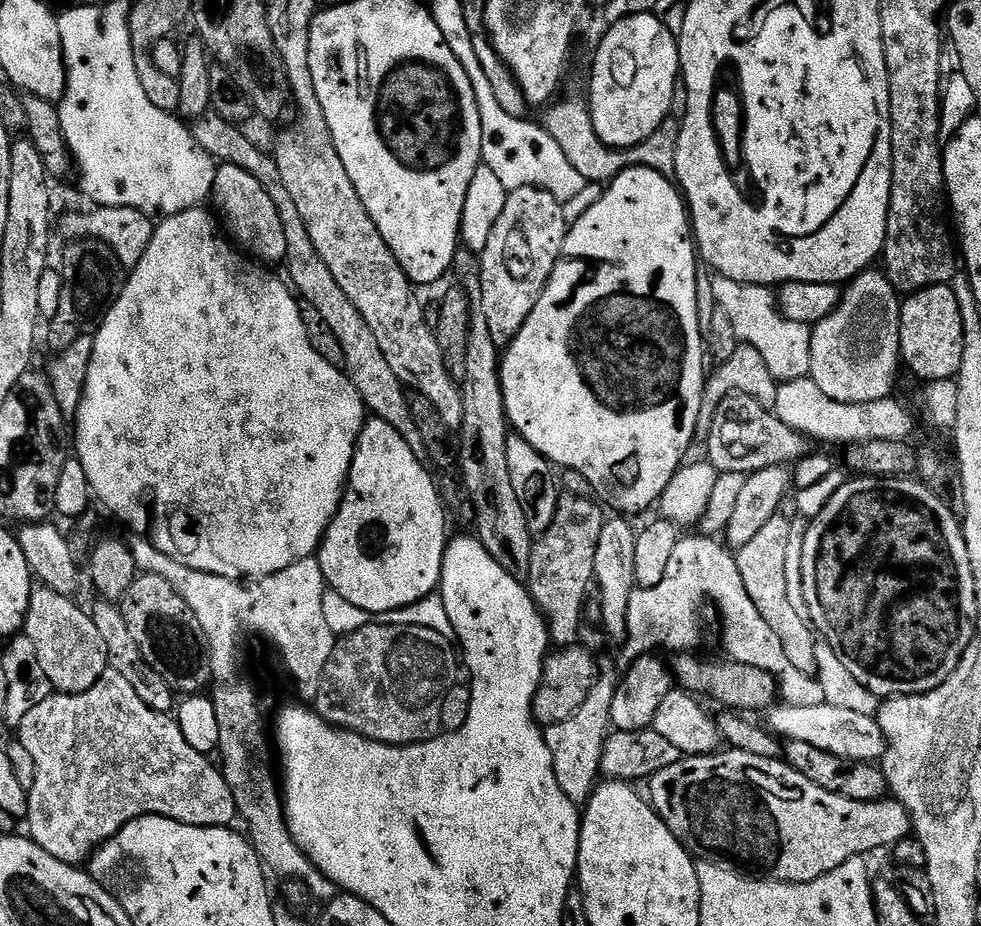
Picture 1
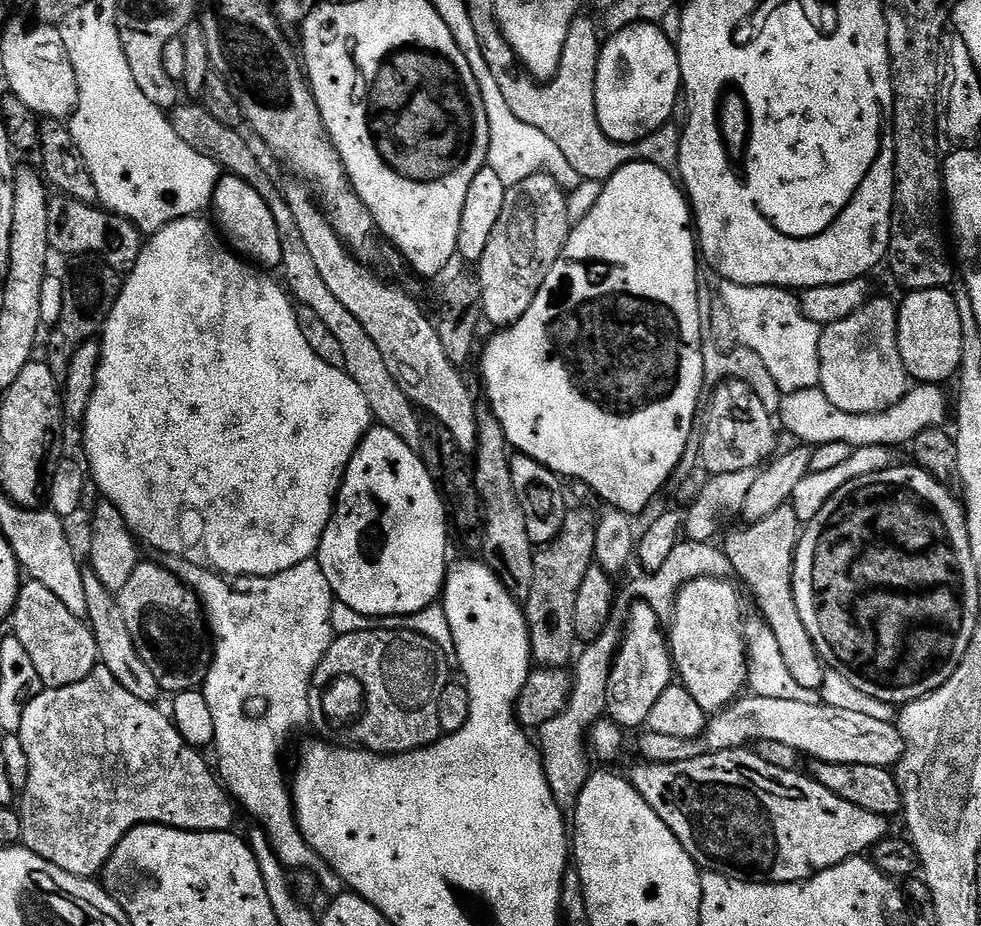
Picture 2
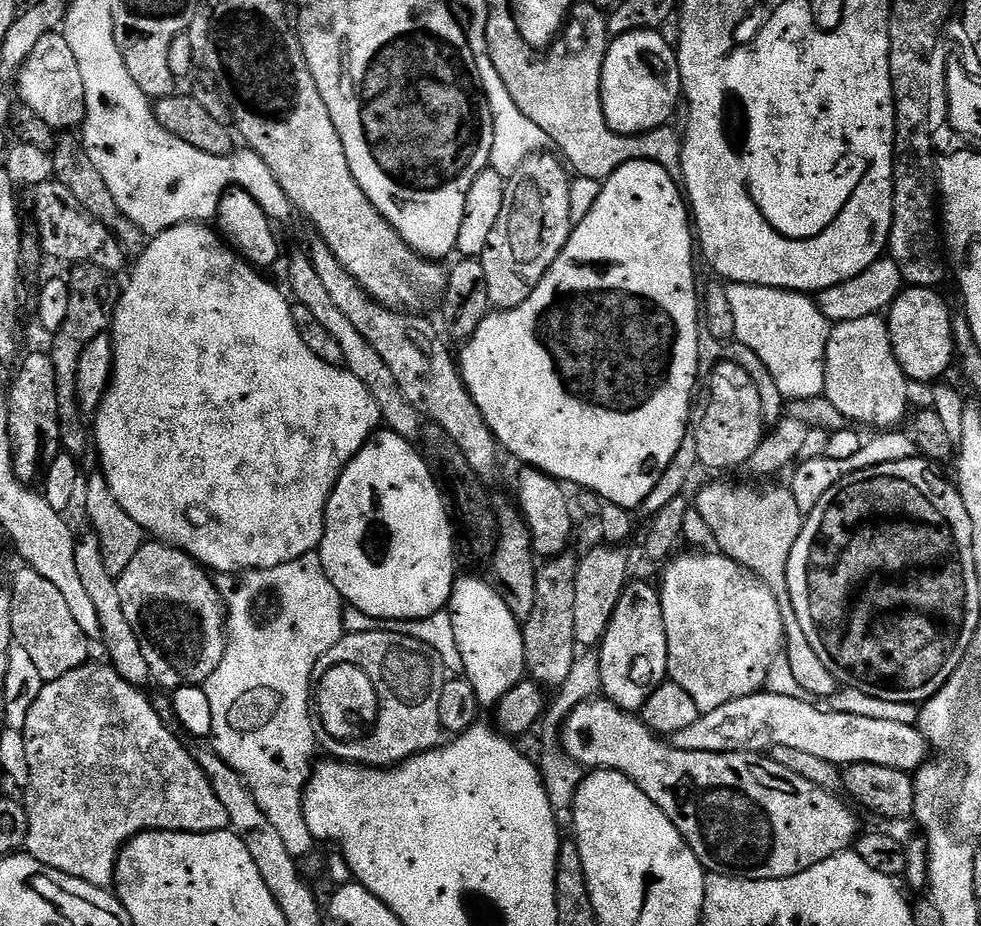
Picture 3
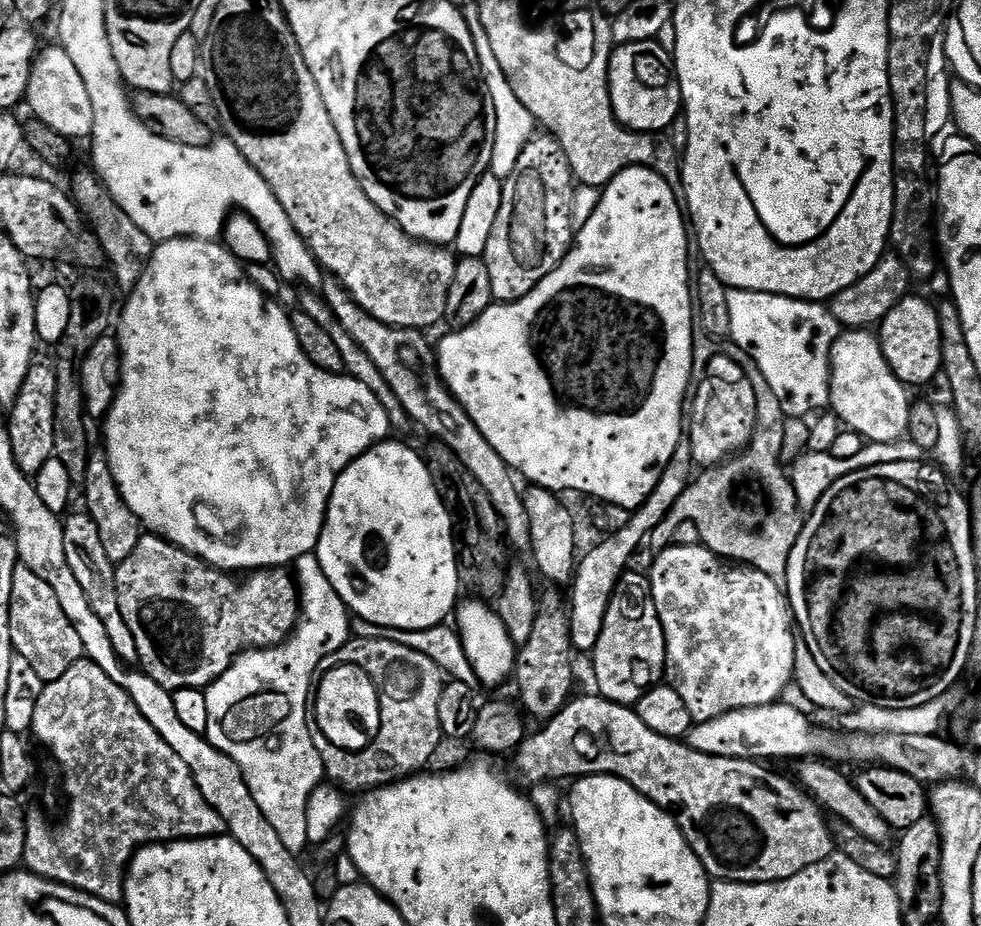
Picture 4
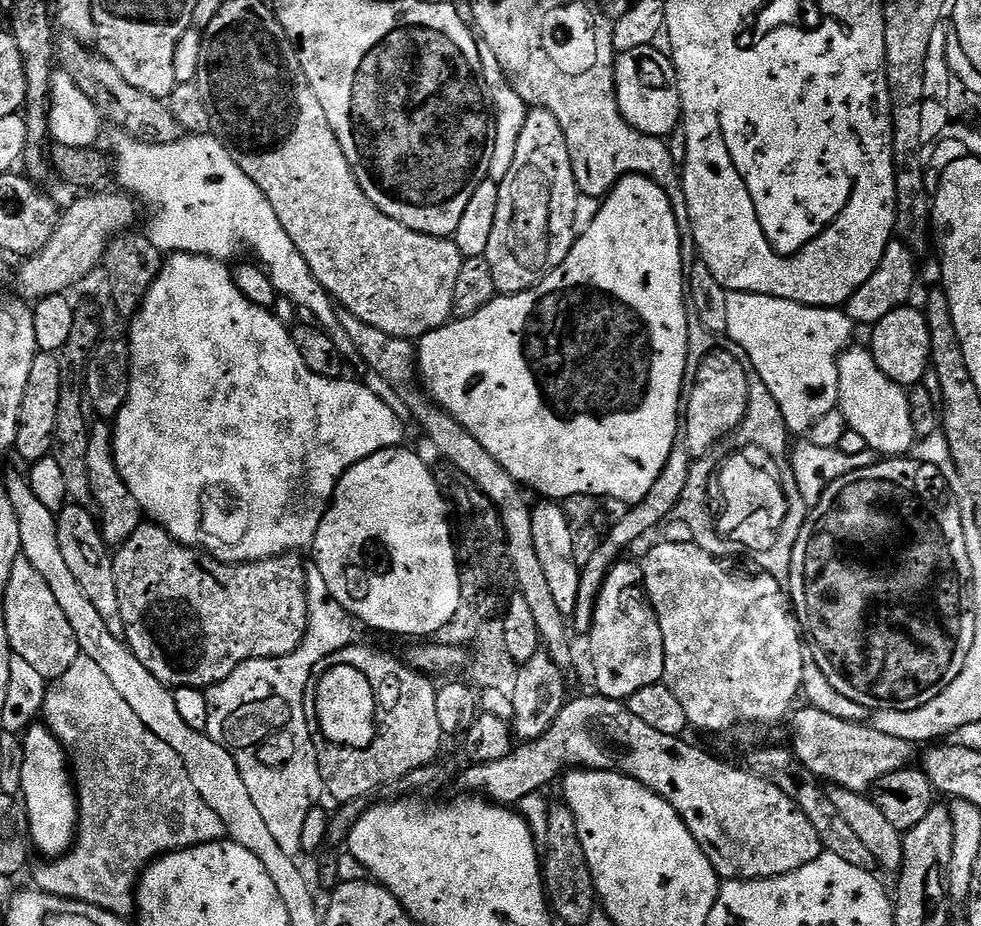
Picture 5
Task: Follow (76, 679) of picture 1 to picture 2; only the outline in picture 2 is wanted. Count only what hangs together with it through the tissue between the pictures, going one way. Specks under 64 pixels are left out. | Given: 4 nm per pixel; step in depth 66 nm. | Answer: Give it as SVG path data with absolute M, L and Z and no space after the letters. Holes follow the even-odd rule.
M28 580L21 583L18 607L10 618L11 624L11 631L18 642L26 646L45 689L65 688L82 682L100 664L100 650L91 628L81 617L70 614L64 603L51 590L46 590L42 582Z

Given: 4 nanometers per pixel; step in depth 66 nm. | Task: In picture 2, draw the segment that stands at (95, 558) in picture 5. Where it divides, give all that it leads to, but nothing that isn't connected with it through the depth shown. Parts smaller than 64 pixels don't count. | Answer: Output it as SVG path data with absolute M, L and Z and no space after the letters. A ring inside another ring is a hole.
M91 570L85 571L82 587L86 590L86 610L88 611L86 623L98 642L100 664L109 668L118 683L126 686L126 690L130 690L134 698L147 704L156 704L159 701L160 692L162 693L162 685L152 667L142 658L130 630L126 630L126 618L122 618L117 593L106 590L98 574Z

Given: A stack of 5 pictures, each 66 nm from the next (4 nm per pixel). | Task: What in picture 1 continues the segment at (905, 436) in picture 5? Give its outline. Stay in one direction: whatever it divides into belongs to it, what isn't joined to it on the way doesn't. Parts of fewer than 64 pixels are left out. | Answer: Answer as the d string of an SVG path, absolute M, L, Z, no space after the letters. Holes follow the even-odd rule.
M883 271L859 272L843 289L840 305L821 324L812 328L810 377L829 398L840 403L876 402L893 395L896 375L902 372L900 358L901 293Z

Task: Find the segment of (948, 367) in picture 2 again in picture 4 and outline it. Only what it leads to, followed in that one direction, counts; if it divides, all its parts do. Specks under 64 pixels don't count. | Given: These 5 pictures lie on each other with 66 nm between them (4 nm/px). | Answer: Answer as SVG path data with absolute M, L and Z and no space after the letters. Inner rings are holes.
M909 294L898 301L894 310L878 325L882 354L890 362L890 370L905 384L928 384L942 372L942 330L936 313L937 305Z

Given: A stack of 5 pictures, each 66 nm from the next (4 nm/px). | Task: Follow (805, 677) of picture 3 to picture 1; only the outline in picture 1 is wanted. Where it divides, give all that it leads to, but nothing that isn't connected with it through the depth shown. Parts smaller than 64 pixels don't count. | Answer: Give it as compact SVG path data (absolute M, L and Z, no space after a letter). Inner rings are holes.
M778 514L758 530L758 535L735 549L734 555L738 574L742 574L742 582L746 585L746 594L754 601L758 614L770 625L770 630L778 634L784 653L790 658L798 670L807 676L816 675L817 633L806 619L805 613L794 610L790 602L790 593L786 590L786 554L792 541L793 521L787 520L784 514Z

